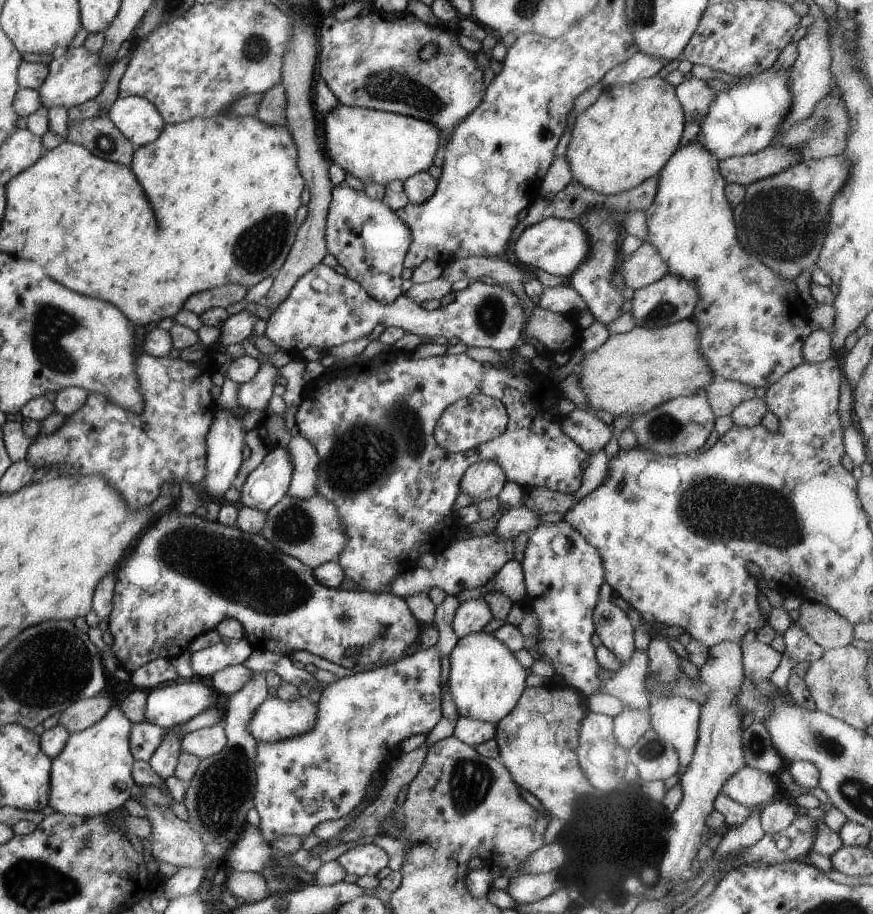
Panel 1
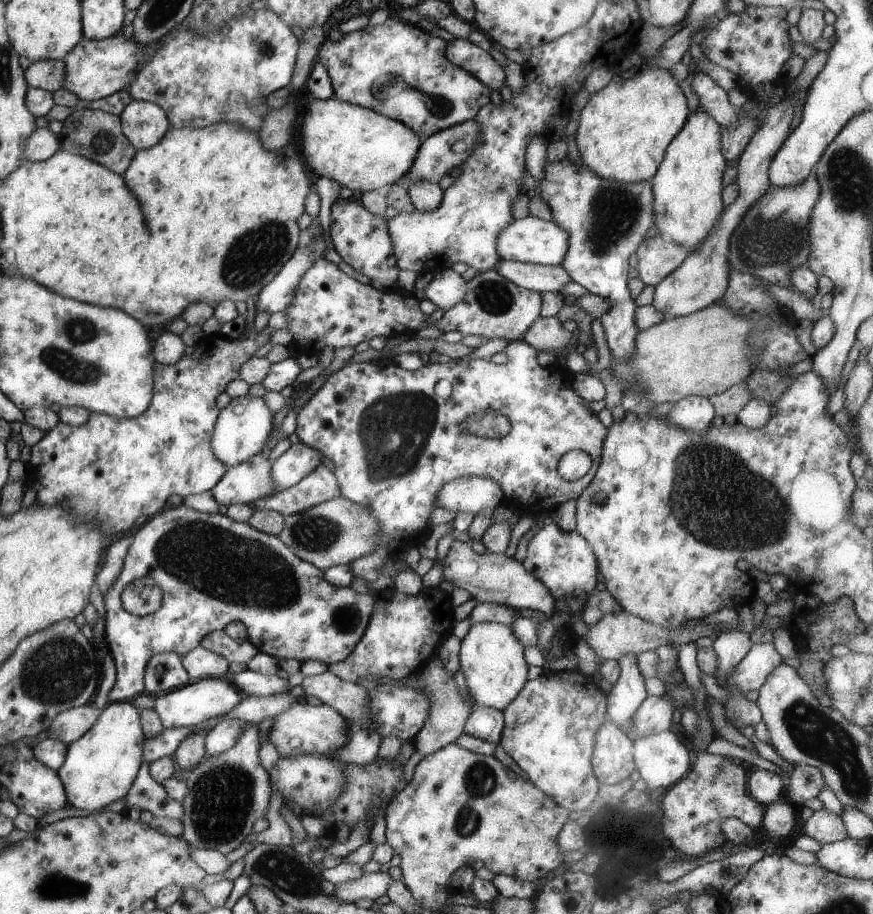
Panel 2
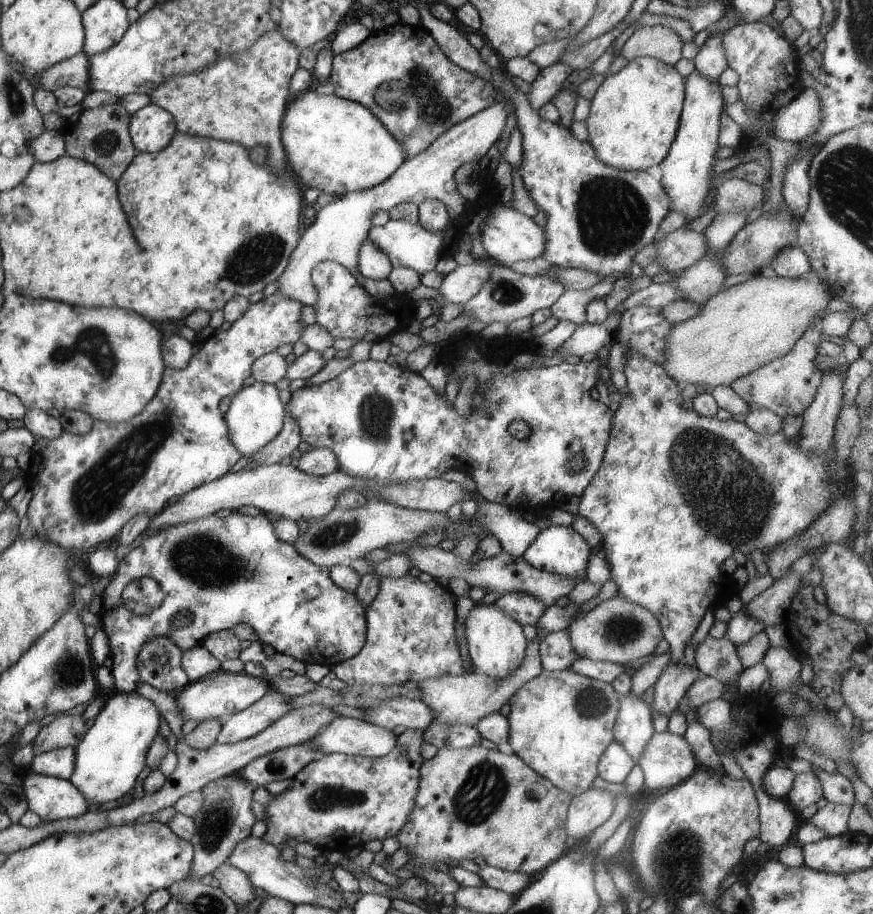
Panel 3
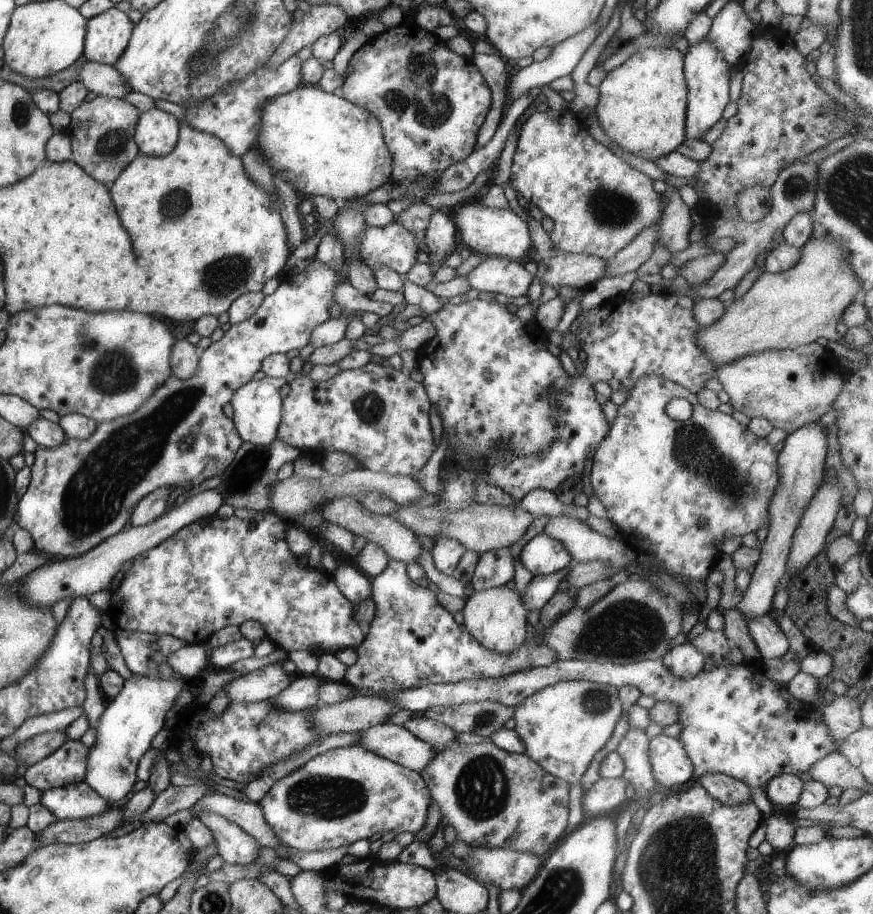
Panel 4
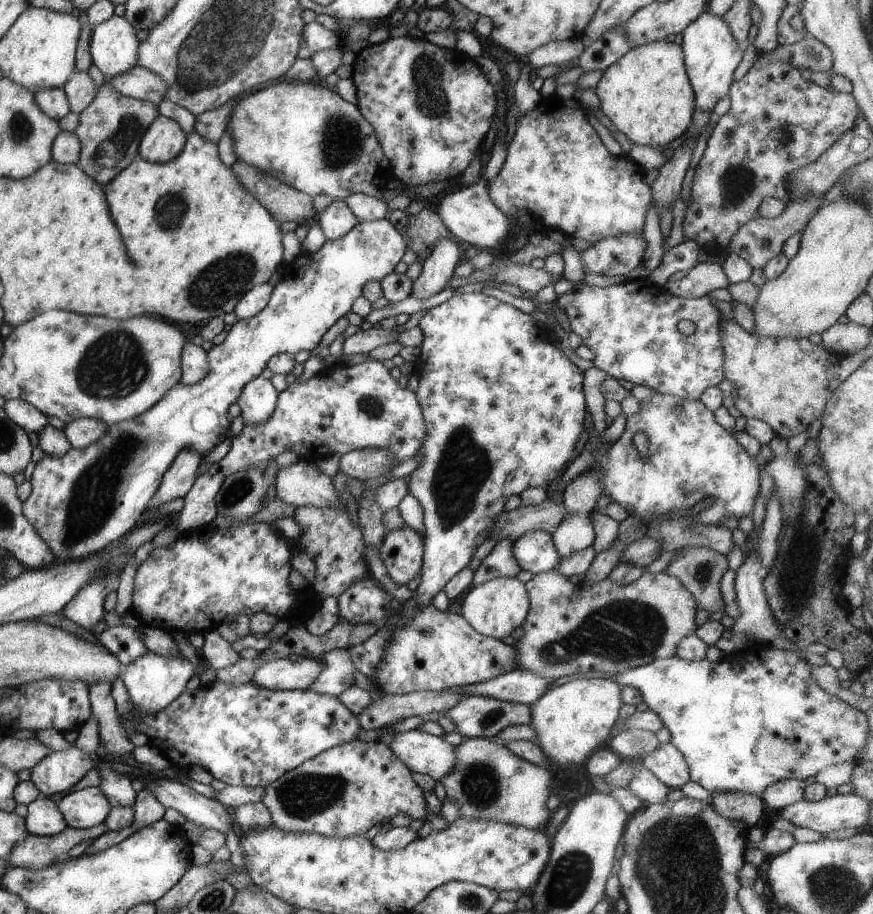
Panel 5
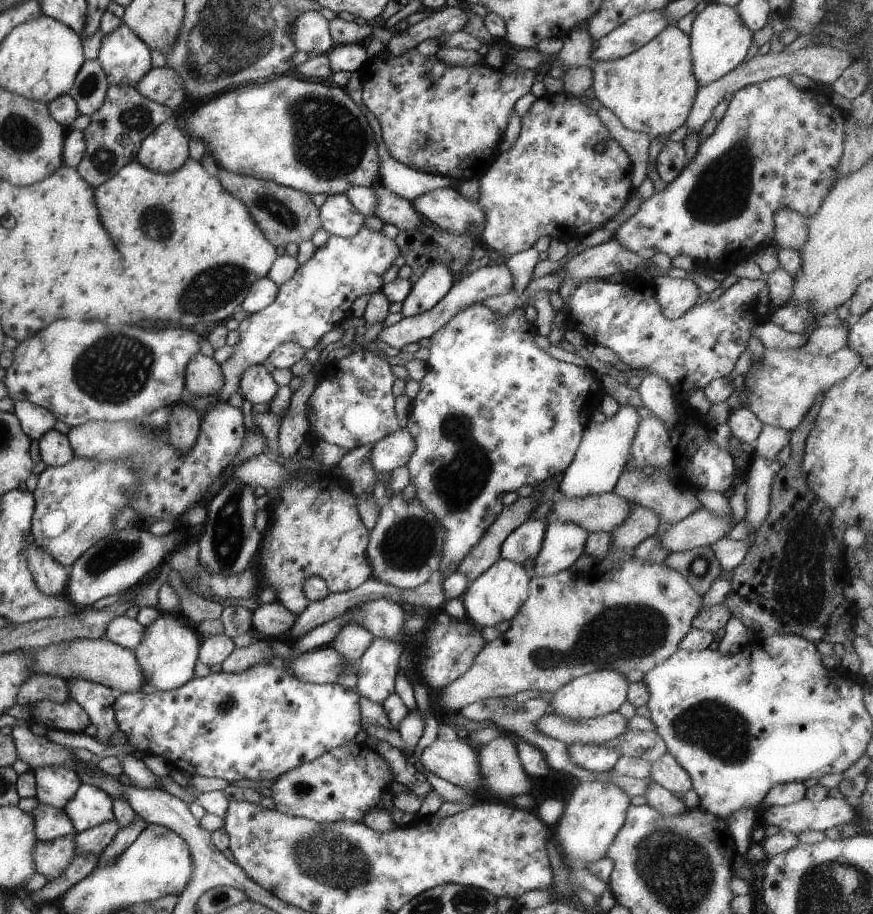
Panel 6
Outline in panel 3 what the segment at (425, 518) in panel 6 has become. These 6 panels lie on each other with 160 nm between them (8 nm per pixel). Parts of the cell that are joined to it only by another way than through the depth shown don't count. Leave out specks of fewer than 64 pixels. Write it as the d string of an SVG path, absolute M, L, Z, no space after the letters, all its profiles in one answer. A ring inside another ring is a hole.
M409 573L400 577L381 577L378 582L378 589L375 598L370 602L370 605L365 611L365 638L363 646L351 657L329 668L341 682L344 682L347 686L353 685L398 685L405 681L415 681L420 683L421 681L427 681L428 679L438 679L443 675L462 675L463 660L459 653L458 645L456 644L455 632L453 631L453 621L455 616L455 600L456 597L451 593L448 587L444 587L438 584L433 578L428 583L423 583L417 577L409 575ZM566 629L551 631L539 644L540 665L546 671L560 671L576 659Z

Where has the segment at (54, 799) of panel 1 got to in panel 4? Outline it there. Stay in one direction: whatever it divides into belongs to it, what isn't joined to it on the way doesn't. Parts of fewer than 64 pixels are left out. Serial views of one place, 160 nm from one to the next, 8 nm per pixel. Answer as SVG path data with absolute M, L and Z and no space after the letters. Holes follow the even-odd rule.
M133 674L123 681L121 690L112 698L106 699L101 716L95 726L95 743L89 747L86 758L86 773L83 782L92 788L106 802L117 802L129 792L136 782L135 768L138 758L150 747L151 739L164 728L166 712L171 708L175 698L185 687L180 676L160 679L159 677Z

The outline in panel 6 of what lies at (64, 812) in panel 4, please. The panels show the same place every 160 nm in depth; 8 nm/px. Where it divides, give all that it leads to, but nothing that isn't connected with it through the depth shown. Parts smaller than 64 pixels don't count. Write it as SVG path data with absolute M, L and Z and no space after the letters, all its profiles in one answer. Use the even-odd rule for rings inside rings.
M81 783L63 810L75 832L100 825L114 818L112 798L102 790Z

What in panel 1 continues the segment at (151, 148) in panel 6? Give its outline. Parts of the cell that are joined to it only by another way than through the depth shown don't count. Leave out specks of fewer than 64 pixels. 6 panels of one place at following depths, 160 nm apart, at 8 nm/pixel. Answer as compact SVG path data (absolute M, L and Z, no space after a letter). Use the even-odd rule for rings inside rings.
M135 95L116 99L105 116L135 148L155 140L164 126L155 106Z

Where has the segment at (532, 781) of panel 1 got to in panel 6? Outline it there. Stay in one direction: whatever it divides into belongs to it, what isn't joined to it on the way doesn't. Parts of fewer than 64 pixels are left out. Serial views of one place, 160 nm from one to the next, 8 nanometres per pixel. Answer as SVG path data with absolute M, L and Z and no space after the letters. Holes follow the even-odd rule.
M596 670L569 681L552 694L545 713L555 713L568 719L590 719L617 711L626 700L628 682L612 670Z

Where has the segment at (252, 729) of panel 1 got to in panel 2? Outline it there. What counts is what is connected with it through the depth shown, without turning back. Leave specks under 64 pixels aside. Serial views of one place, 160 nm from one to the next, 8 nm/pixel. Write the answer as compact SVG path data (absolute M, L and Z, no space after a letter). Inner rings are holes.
M293 702L285 712L273 716L273 724L267 733L269 742L275 747L275 751L283 756L297 756L297 754L323 754L335 748L342 748L349 740L347 736L347 726L343 718L329 706L309 706L309 704L300 704Z

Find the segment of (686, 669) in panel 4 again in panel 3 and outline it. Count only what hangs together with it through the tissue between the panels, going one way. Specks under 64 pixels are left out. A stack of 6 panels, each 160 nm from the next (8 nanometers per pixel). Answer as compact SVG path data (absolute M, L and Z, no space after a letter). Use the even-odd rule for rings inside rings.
M684 658L676 663L666 664L659 680L654 682L654 699L649 706L650 712L666 716L675 712L678 700L697 678L700 678L700 672L687 665Z

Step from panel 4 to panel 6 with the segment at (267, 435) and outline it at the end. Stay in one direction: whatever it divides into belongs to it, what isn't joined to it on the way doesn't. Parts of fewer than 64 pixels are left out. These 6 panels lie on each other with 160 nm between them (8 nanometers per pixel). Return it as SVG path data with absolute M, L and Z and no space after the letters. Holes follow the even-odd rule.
M261 363L245 367L240 374L238 384L241 394L251 405L269 402L278 387L275 385L271 373Z

